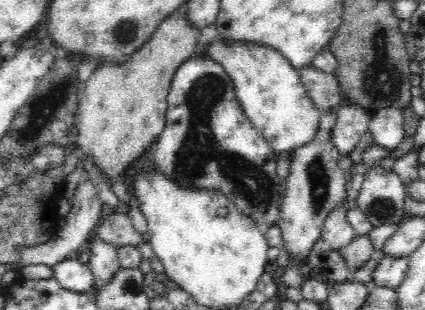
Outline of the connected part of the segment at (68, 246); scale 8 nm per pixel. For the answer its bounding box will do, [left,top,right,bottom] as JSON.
[19,171,103,267]

